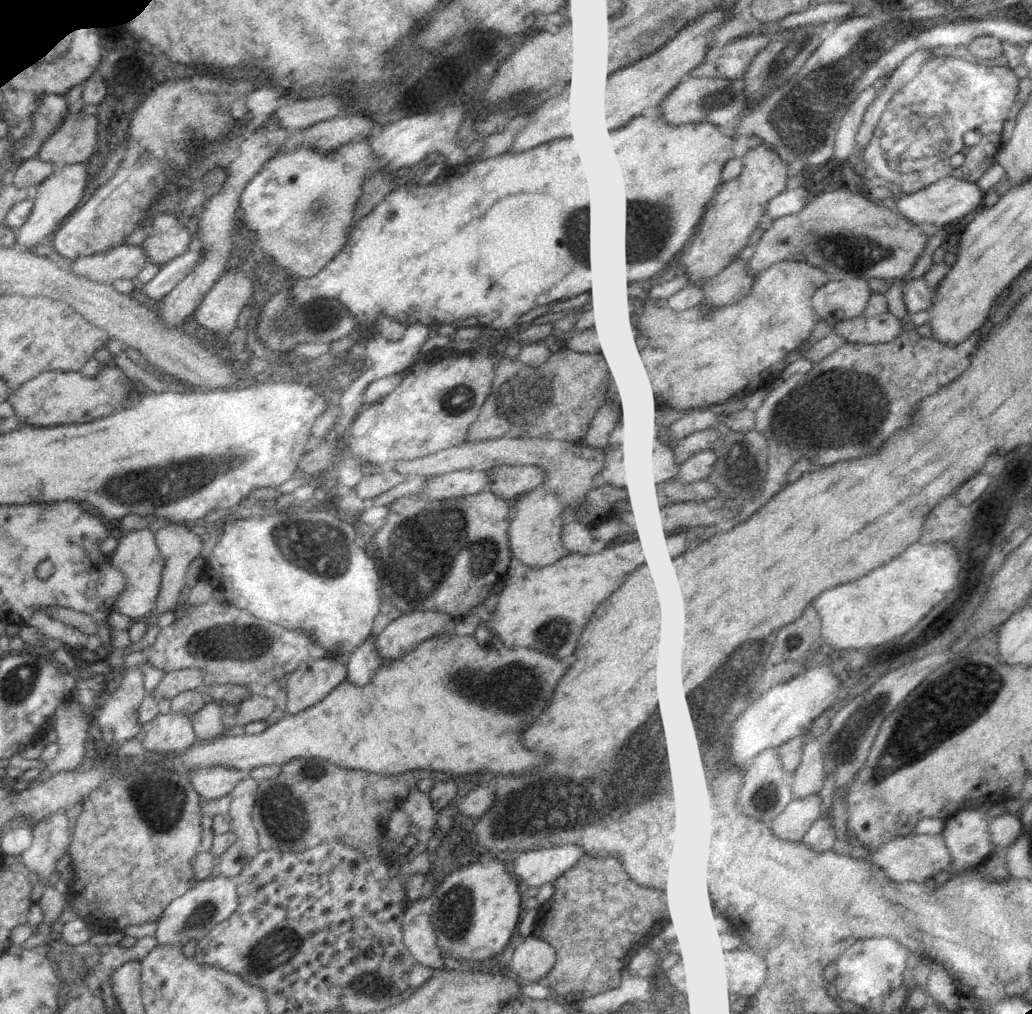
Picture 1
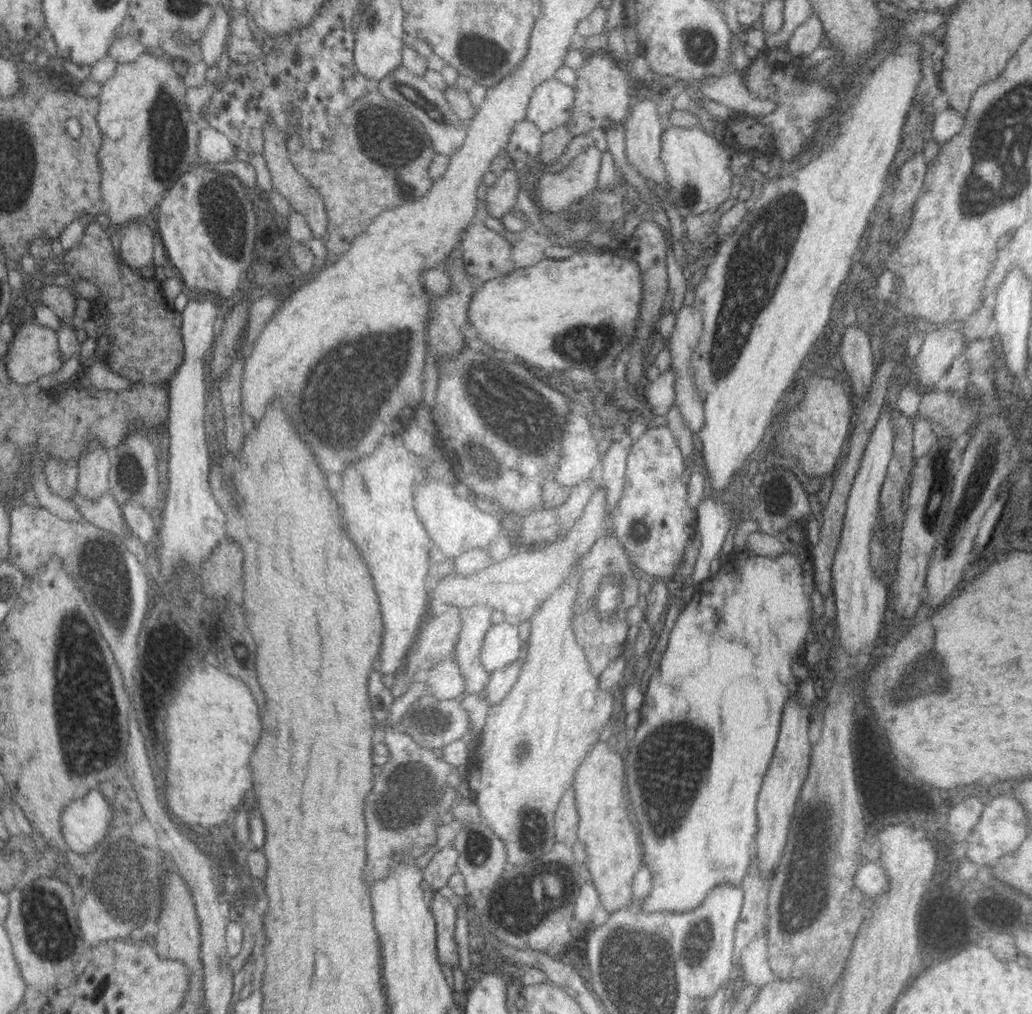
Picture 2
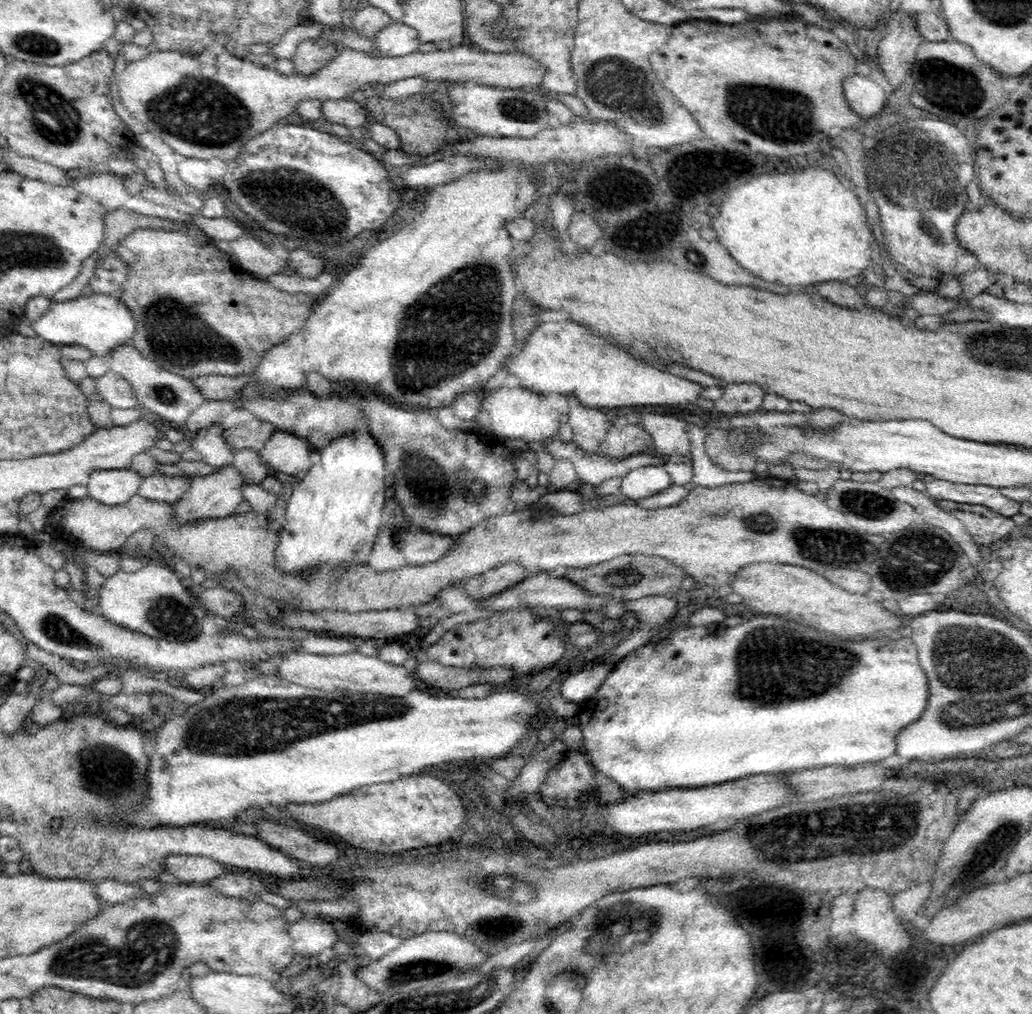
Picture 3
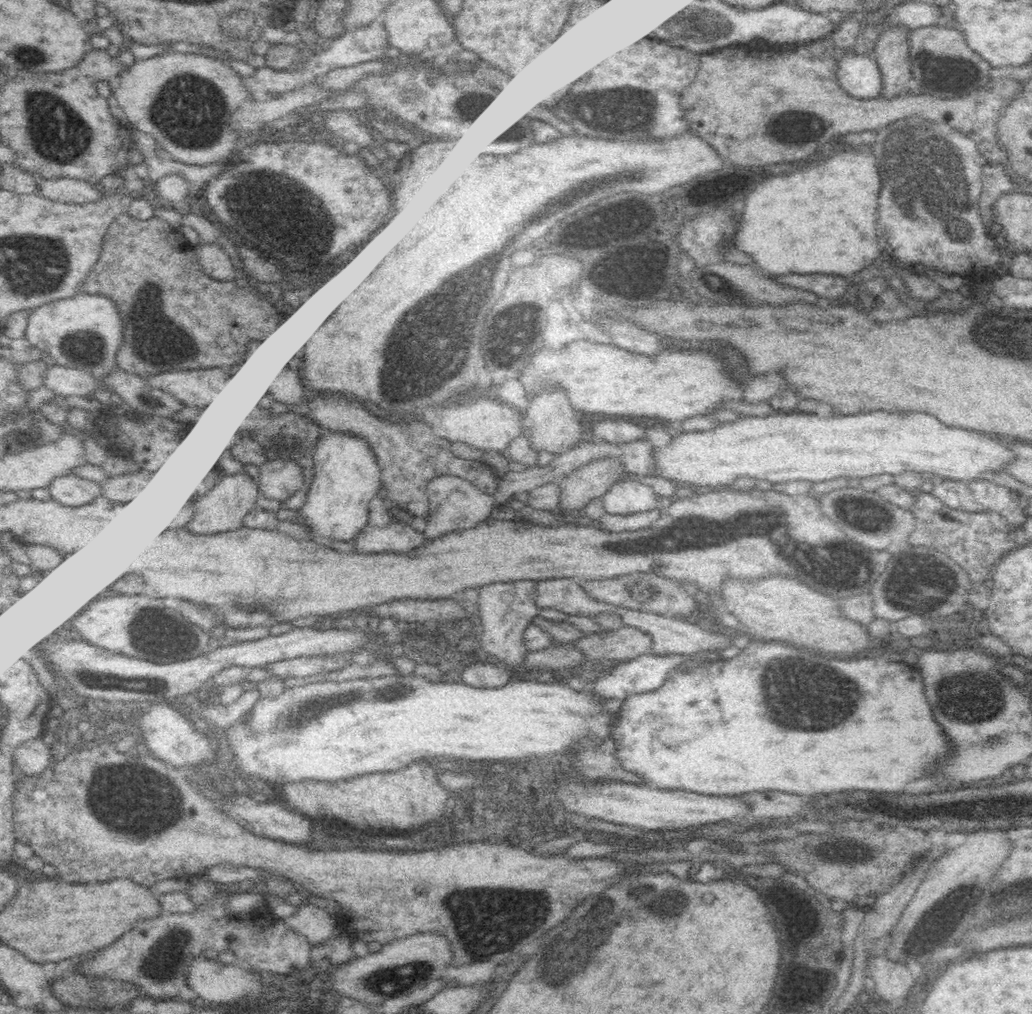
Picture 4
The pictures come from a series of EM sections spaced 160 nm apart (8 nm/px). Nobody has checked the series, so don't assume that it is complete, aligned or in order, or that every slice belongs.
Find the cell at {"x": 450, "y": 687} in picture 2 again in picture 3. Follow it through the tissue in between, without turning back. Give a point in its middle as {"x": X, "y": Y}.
{"x": 669, "y": 434}

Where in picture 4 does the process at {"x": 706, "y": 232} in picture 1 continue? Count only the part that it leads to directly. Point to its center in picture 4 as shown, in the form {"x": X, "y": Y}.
{"x": 781, "y": 610}

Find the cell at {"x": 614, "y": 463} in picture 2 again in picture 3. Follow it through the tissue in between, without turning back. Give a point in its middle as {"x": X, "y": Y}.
{"x": 554, "y": 592}

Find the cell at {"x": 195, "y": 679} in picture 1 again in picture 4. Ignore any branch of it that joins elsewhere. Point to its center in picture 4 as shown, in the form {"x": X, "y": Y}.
{"x": 222, "y": 510}

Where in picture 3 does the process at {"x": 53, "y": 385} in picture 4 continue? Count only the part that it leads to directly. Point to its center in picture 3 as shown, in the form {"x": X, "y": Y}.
{"x": 115, "y": 390}

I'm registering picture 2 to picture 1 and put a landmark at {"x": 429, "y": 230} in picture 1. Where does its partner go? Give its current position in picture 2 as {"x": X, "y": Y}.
{"x": 780, "y": 625}

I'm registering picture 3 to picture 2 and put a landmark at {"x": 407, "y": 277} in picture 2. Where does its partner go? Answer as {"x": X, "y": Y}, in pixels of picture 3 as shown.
{"x": 331, "y": 381}

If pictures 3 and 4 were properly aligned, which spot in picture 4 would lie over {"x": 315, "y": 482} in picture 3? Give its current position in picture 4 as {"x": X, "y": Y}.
{"x": 307, "y": 499}

